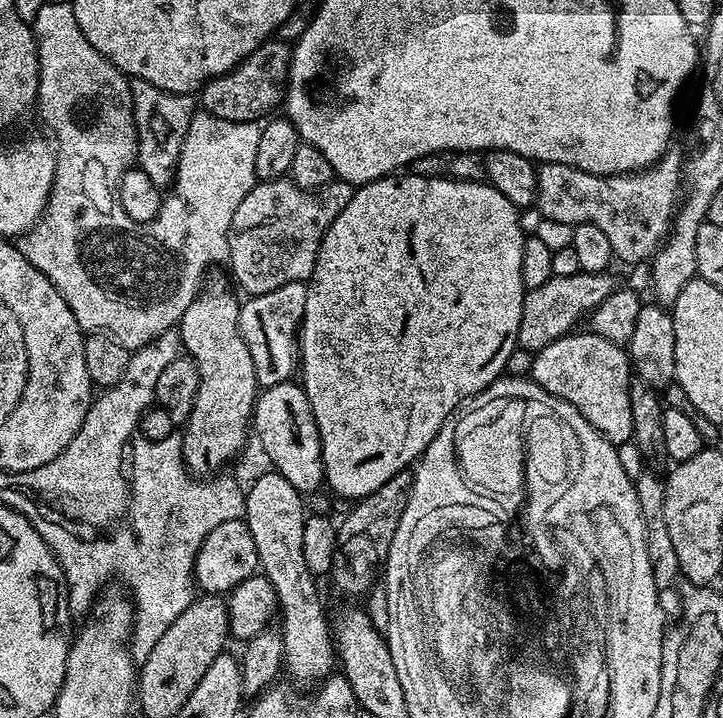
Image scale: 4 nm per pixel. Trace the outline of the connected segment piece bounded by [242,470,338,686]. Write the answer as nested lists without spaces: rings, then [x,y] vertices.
[[[267,470],[252,485],[247,485],[244,498],[243,520],[254,534],[254,546],[258,546],[258,558],[263,575],[274,586],[279,611],[284,611],[284,662],[283,671],[300,684],[319,685],[333,675],[338,653],[329,617],[324,617],[324,604],[316,589],[317,577],[306,566],[306,554],[302,546],[304,533],[305,497],[297,488],[290,486],[286,478],[275,470]]]

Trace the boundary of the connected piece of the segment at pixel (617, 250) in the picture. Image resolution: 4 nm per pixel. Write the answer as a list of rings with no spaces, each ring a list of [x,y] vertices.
[[[669,150],[656,163],[639,172],[622,172],[619,176],[599,176],[565,164],[540,164],[536,170],[536,203],[543,219],[564,223],[572,227],[592,224],[609,239],[613,257],[626,264],[649,261],[667,239],[672,221],[682,199],[682,156]]]

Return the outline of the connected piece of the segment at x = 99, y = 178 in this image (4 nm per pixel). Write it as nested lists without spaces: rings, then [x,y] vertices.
[[[45,2],[30,27],[36,37],[40,67],[36,112],[39,123],[50,133],[58,155],[48,204],[36,225],[23,237],[24,257],[30,266],[54,282],[62,298],[66,298],[66,306],[74,310],[74,318],[78,318],[81,330],[85,333],[106,332],[130,350],[141,348],[179,325],[186,308],[205,287],[204,271],[208,263],[223,265],[227,261],[228,238],[214,234],[198,238],[196,244],[188,244],[185,249],[163,245],[162,252],[154,252],[152,243],[143,237],[135,238],[136,225],[123,210],[119,192],[122,174],[137,163],[136,125],[132,122],[129,77],[115,68],[105,56],[98,54],[94,46],[90,46],[86,34],[82,34],[74,18],[71,3]]]

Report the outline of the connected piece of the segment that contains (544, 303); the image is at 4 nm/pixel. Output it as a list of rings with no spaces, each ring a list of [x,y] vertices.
[[[611,271],[552,275],[549,280],[542,282],[542,286],[527,289],[522,302],[522,322],[518,330],[519,347],[535,354],[550,346],[550,342],[569,335],[579,325],[576,323],[580,319],[581,323],[593,308],[597,308],[608,295],[616,291],[618,281],[612,275]]]

